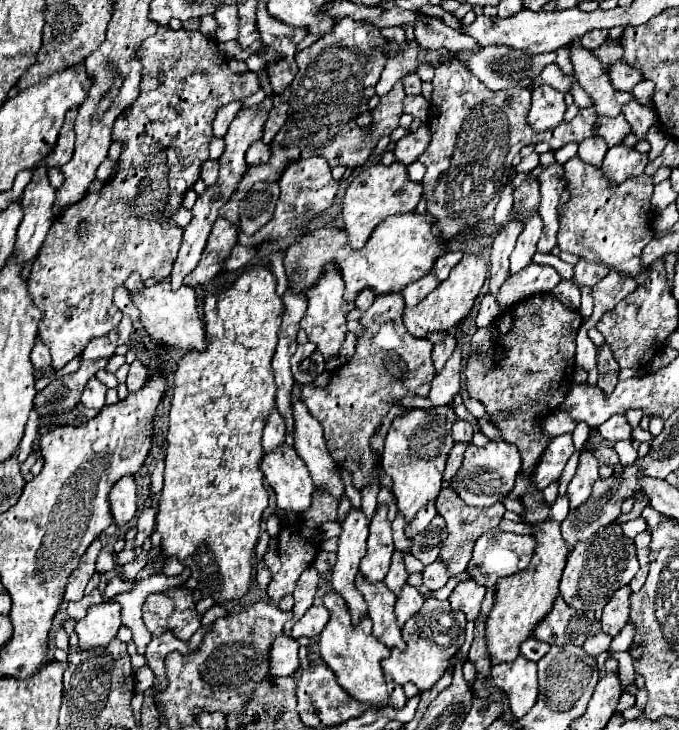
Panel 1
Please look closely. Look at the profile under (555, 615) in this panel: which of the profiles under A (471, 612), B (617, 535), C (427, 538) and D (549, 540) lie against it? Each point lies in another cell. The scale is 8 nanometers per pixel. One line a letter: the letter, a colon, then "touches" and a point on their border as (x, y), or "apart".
A: apart
B: touches (572, 607)
C: apart
D: touches (544, 615)

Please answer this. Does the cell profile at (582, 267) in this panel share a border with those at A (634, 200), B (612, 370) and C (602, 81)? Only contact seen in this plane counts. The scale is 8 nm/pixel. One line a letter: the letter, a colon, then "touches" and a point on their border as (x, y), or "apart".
A: touches (597, 262)
B: apart
C: apart

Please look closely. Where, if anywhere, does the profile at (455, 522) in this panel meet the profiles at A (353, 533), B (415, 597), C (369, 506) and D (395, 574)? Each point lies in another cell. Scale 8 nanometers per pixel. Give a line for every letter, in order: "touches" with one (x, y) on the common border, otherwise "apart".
A: apart
B: apart
C: apart
D: apart

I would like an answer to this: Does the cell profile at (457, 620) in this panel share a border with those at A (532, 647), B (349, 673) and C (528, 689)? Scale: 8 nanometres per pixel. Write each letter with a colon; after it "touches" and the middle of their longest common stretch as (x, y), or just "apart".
A: apart
B: touches (381, 662)
C: apart

